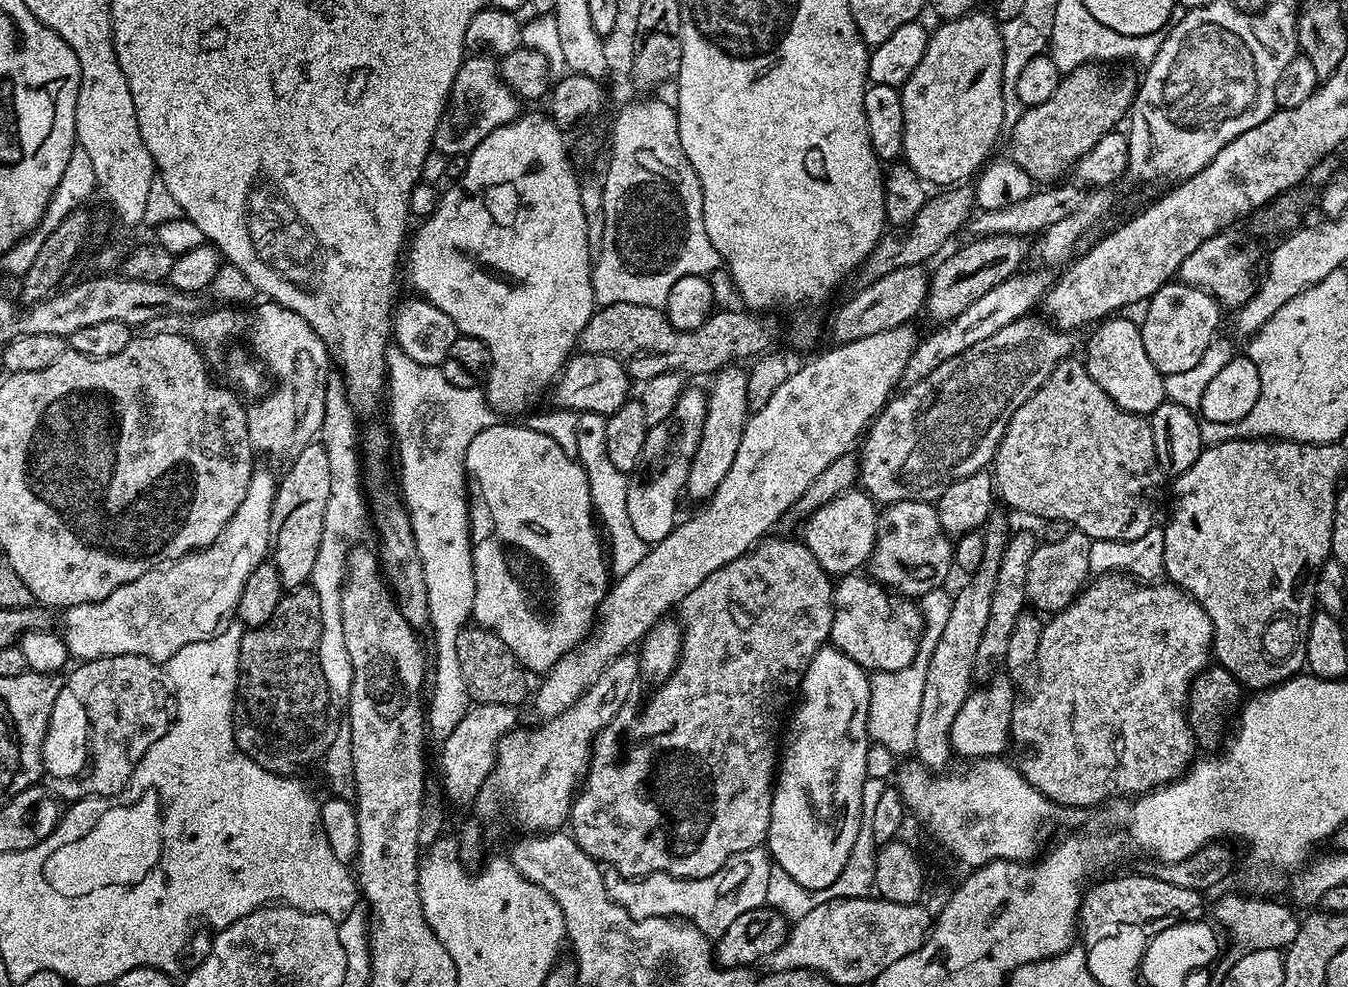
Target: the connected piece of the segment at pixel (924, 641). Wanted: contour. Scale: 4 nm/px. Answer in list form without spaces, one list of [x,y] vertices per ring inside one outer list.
[[[943,587],[935,588],[919,597],[918,607],[924,614],[924,631],[920,634],[920,645],[916,657],[897,672],[872,672],[870,686],[870,706],[868,707],[868,735],[873,745],[881,744],[888,752],[900,758],[908,758],[916,751],[914,733],[918,730],[918,710],[922,710],[922,686],[926,686],[926,672],[934,650],[938,646],[938,638],[942,638],[942,630],[950,619],[952,596],[944,593]]]

